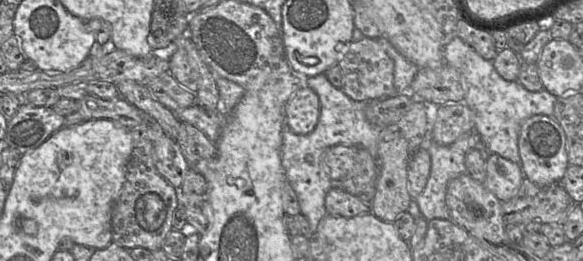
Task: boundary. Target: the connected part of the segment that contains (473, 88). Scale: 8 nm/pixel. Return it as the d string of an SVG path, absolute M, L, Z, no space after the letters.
M450 37L443 48L444 63L457 69L465 83L464 103L474 116L473 130L478 133L489 153L520 164L518 136L522 123L534 115L552 116L557 99L545 89L531 92L517 81L504 80L492 61L482 58L459 37Z

